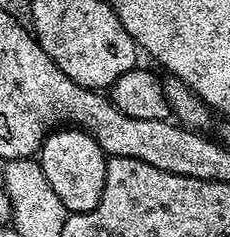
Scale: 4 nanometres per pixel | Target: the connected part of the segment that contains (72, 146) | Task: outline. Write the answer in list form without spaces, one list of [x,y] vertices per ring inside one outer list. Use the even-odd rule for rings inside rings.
[[[62,127],[50,132],[45,142],[41,144],[39,154],[43,175],[47,175],[51,191],[59,195],[59,203],[63,203],[68,214],[91,211],[97,206],[103,195],[106,160],[107,155],[92,135],[72,127]]]

